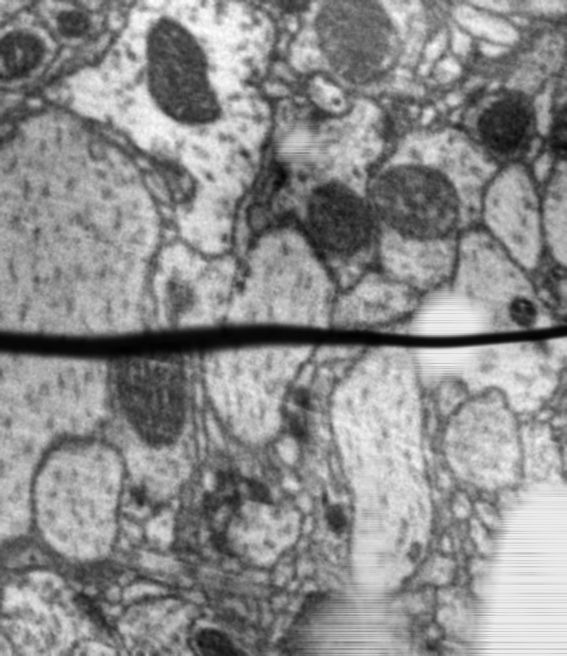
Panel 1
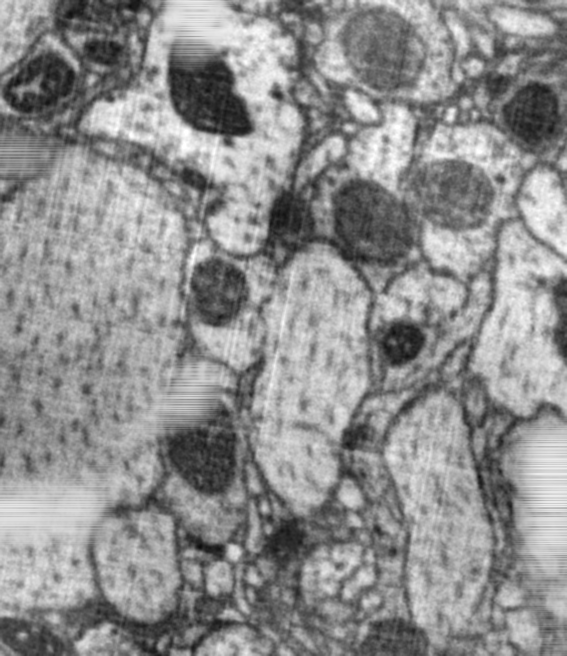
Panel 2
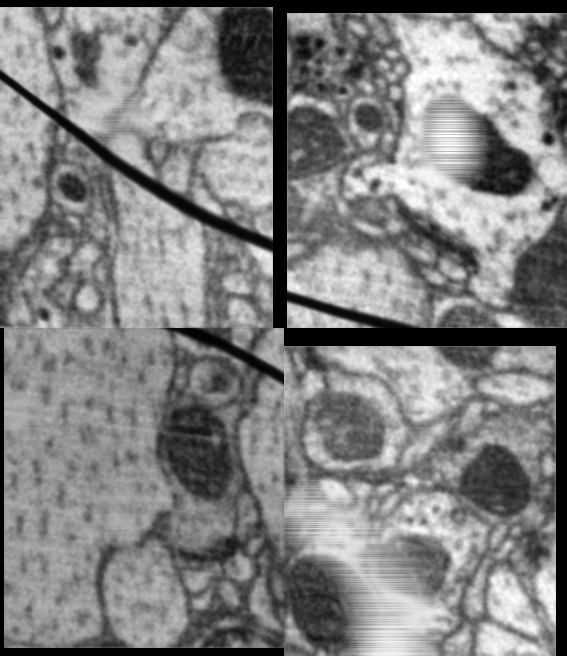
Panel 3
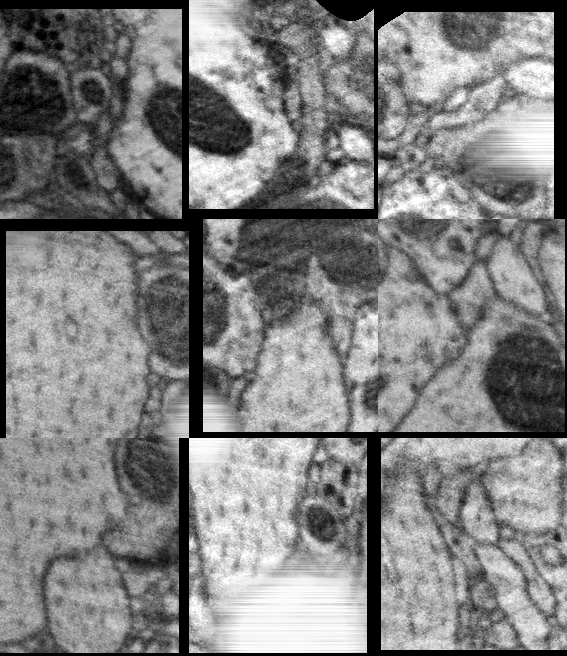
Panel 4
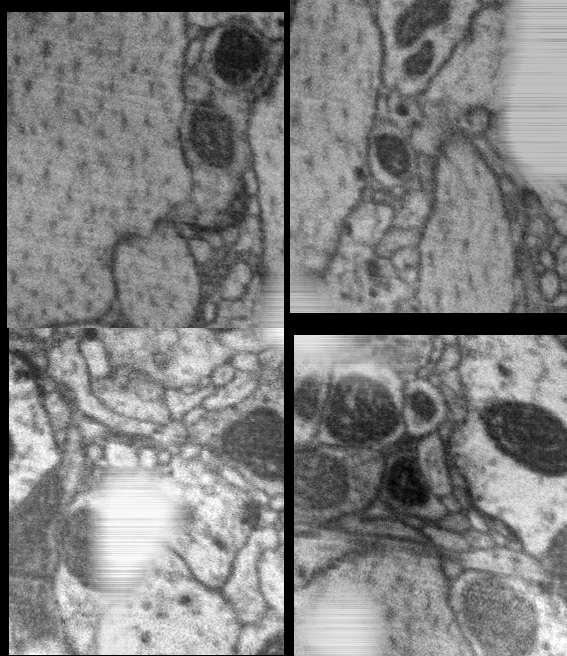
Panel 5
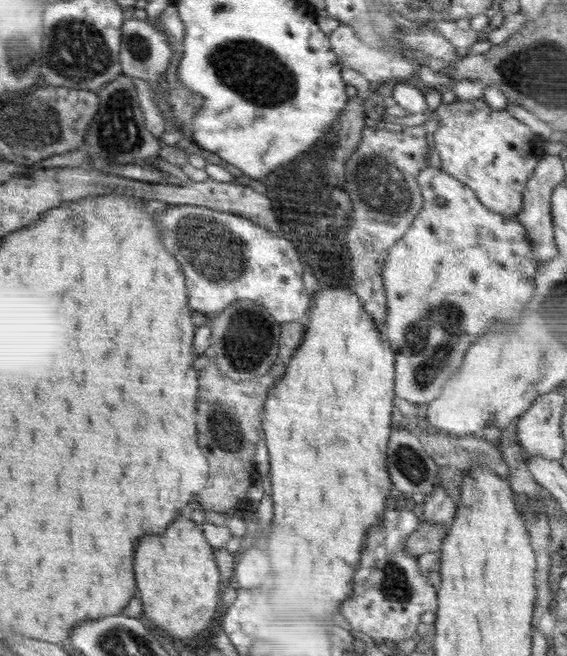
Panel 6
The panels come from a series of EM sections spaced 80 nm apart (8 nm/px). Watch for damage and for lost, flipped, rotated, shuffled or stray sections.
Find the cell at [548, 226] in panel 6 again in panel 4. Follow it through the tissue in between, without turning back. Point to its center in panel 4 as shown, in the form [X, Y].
[477, 289]

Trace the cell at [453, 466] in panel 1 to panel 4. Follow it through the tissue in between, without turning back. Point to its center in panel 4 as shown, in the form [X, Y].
[526, 492]

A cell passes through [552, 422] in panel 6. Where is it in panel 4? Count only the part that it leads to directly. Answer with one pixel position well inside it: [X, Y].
[477, 518]

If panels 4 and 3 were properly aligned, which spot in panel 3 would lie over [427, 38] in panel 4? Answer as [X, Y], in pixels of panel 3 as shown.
[415, 360]

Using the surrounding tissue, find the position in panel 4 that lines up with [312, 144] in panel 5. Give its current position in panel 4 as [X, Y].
[248, 510]

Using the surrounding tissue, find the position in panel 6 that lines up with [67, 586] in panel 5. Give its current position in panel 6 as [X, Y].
[353, 223]

